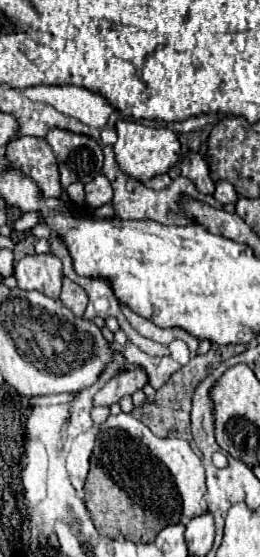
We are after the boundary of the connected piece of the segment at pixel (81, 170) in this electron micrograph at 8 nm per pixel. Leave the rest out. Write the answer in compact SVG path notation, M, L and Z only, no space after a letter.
M52 129L48 131L46 141L56 155L64 187L74 181L88 183L102 173L104 155L100 145L92 137L76 135L64 129Z

